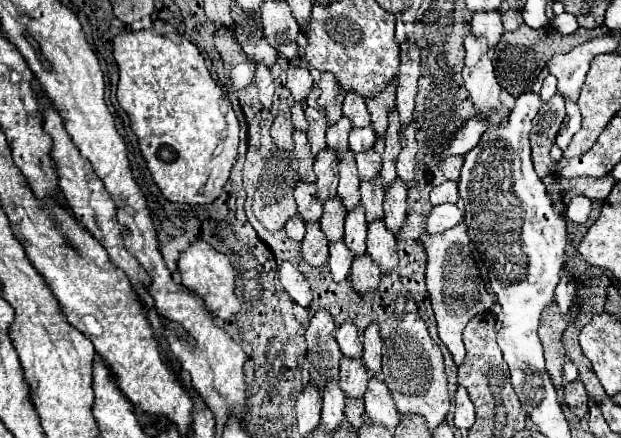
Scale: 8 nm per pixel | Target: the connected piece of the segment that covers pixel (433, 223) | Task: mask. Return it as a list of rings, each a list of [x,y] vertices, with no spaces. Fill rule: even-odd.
[[[444,204],[444,206],[434,206],[432,212],[428,214],[426,220],[426,234],[436,234],[444,232],[448,228],[454,228],[462,220],[462,210],[456,204]]]

